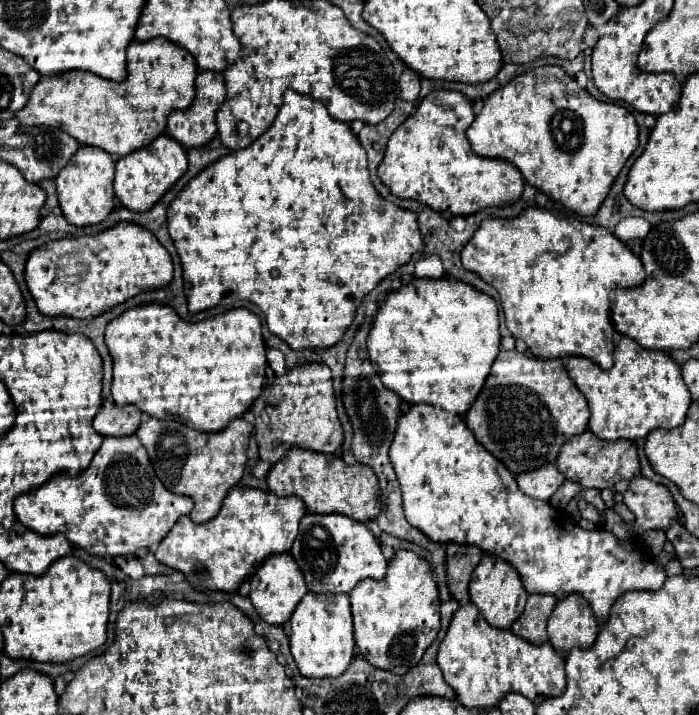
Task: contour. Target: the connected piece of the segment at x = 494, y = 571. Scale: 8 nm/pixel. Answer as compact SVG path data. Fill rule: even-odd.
M483 554L479 566L475 568L475 574L471 574L471 586L469 586L471 602L481 610L487 622L495 628L509 628L523 612L527 590L517 574L517 570L507 564L507 560L501 560L493 554Z

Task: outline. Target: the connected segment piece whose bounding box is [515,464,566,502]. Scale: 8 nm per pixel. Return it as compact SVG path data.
M555 464L541 466L539 470L529 470L527 474L519 474L515 478L517 478L519 488L527 496L537 498L537 500L545 500L545 502L555 494L555 490L563 484L563 480L566 480L558 468L555 468Z

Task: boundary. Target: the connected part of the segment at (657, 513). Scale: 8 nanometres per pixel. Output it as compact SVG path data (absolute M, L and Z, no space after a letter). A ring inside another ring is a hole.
M643 474L629 480L623 502L635 514L637 532L651 528L667 530L677 518L677 506L671 492L663 484L657 484Z

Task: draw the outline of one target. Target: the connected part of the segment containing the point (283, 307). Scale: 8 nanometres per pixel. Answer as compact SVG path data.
M295 90L285 92L283 106L277 112L275 124L271 124L271 128L267 128L253 144L237 152L231 152L227 156L221 156L219 160L211 162L203 172L199 172L193 180L189 180L189 184L167 206L167 226L169 226L171 240L177 248L181 266L183 266L183 290L187 296L189 312L201 312L213 306L229 306L237 300L251 300L263 310L269 332L285 340L295 350L333 346L353 322L353 316L361 298L367 292L371 292L377 286L377 282L393 274L401 264L409 262L413 254L419 254L425 250L425 244L421 240L419 226L417 226L417 214L413 210L403 210L395 206L373 188L369 180L365 150L359 144L357 136L351 132L349 124L335 122L335 118L329 116L327 108L321 102L313 100L309 94L307 96L297 94Z

